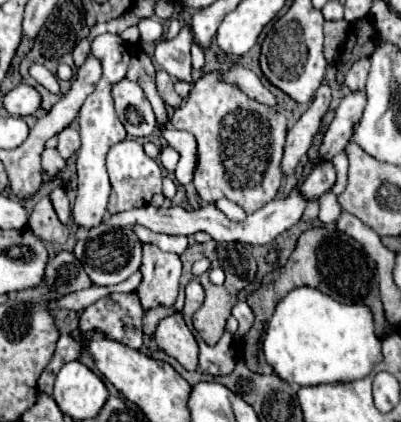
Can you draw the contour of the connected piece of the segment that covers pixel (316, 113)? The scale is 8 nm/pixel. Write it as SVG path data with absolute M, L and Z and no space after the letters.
M322 83L320 89L316 91L314 101L308 107L308 111L288 131L286 143L284 143L284 157L282 157L282 163L280 163L280 169L282 169L284 175L292 175L296 171L300 159L310 149L312 137L318 133L322 115L328 111L330 101L332 101L332 91L330 91L330 87L326 83Z

